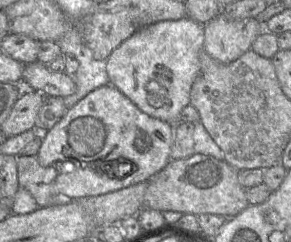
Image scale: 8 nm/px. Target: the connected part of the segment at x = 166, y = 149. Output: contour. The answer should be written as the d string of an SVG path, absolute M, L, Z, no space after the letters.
M107 84L68 108L59 122L42 133L36 157L41 166L55 168L60 200L81 199L151 179L171 160L173 133L173 124L142 112L119 89Z

